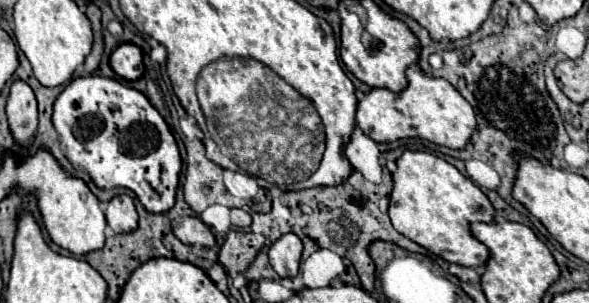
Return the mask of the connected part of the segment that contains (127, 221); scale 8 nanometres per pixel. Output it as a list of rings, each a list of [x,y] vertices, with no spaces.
[[[116,195],[106,205],[106,221],[112,231],[128,233],[138,225],[138,213],[134,201],[128,195]]]

